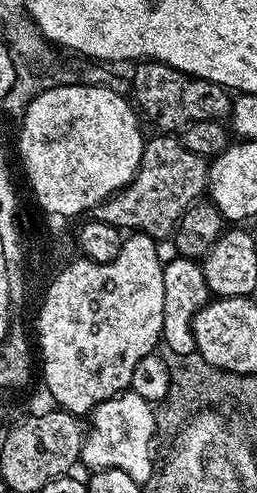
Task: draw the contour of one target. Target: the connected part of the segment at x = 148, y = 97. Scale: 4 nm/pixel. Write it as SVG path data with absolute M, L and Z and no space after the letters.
M143 61L134 69L137 70L133 73L132 100L143 117L145 112L144 120L158 125L161 128L158 130L180 131L191 123L203 123L210 119L225 119L230 116L233 97L230 90L224 89L222 85L213 85L210 81L192 77L158 61Z

